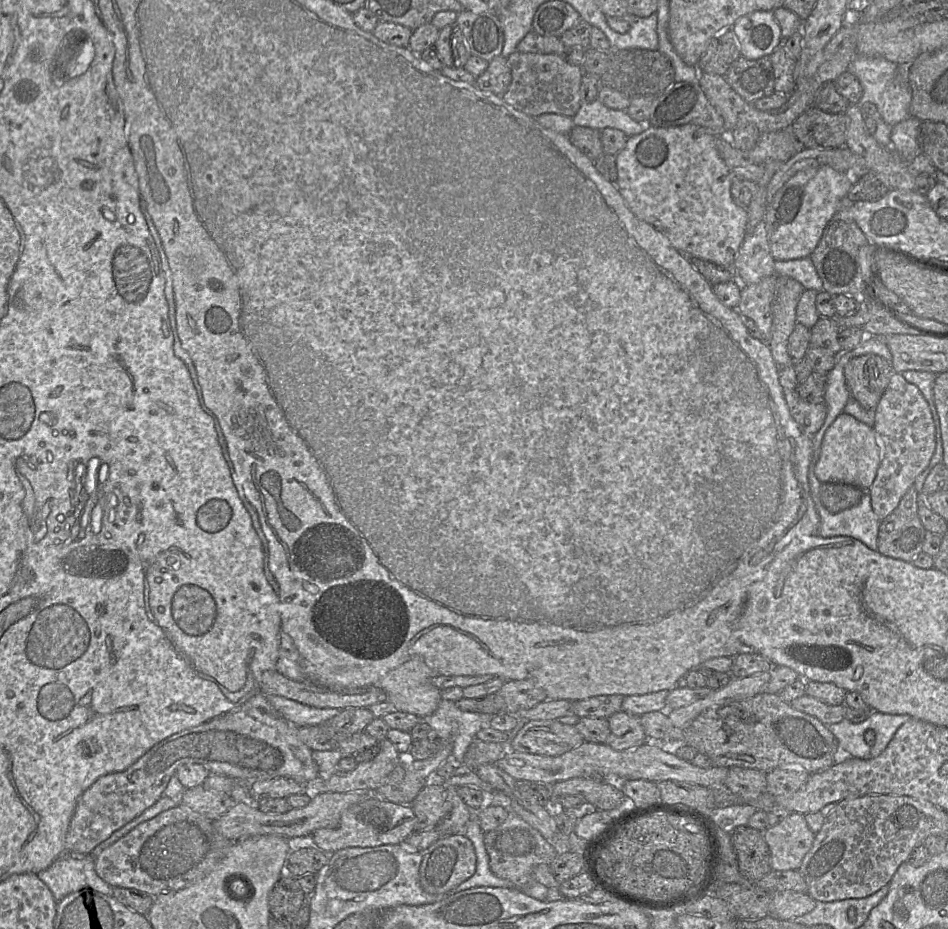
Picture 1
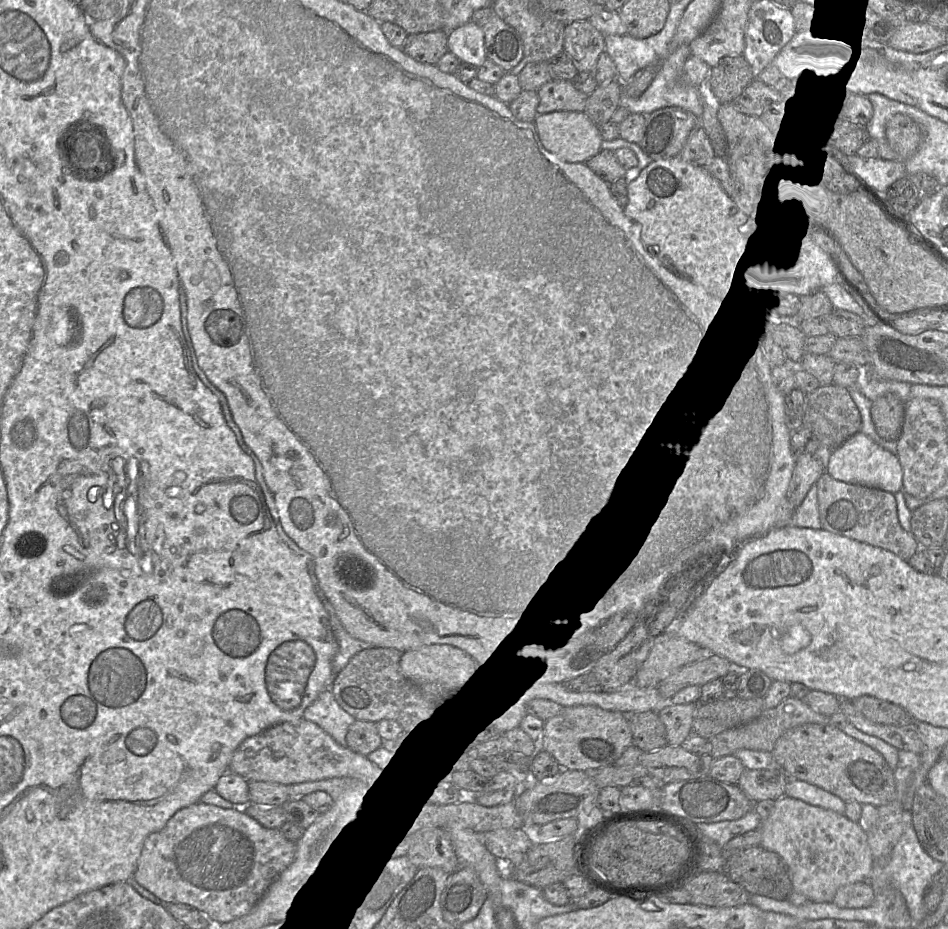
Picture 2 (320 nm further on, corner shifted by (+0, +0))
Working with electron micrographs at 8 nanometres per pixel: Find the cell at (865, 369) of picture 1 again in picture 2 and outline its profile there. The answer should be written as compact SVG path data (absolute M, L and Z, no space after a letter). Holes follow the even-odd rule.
M885 393L871 405L871 418L877 434L887 441L897 441L902 432L905 403L895 394Z

